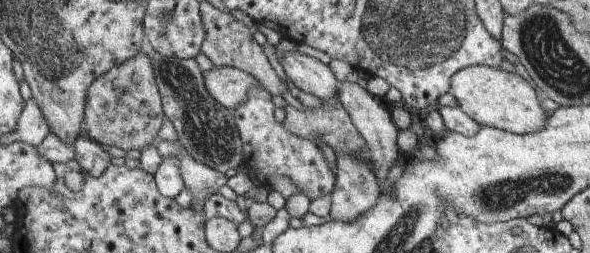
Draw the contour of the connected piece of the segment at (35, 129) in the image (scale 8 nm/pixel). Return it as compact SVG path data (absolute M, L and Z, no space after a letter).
M31 99L25 104L24 115L20 117L17 128L19 142L25 142L29 146L38 146L50 133L47 120L39 108L39 104Z

